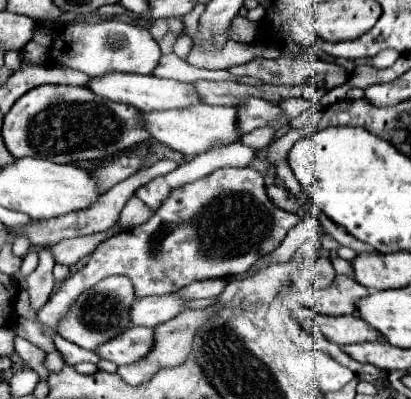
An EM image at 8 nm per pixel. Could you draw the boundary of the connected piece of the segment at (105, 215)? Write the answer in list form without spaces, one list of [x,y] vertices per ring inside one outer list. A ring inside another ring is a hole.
[[[162,159],[150,167],[144,167],[140,171],[136,171],[132,177],[128,177],[126,181],[120,181],[118,185],[114,185],[110,190],[100,196],[98,201],[90,208],[84,211],[78,211],[74,213],[69,213],[58,217],[58,219],[48,219],[48,221],[32,221],[32,225],[26,225],[22,227],[22,231],[30,237],[32,245],[36,247],[48,247],[48,245],[54,245],[62,239],[70,239],[70,237],[80,237],[80,235],[90,235],[90,233],[100,233],[100,231],[106,231],[110,229],[114,223],[118,220],[118,215],[120,215],[122,209],[127,203],[128,199],[132,197],[132,193],[150,183],[154,177],[158,175],[166,175],[170,171],[174,171],[178,167],[176,161],[170,161],[170,159]]]

